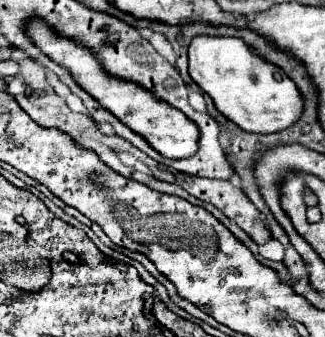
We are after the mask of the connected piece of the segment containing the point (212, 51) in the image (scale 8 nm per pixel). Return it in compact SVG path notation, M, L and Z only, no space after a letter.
M197 35L189 43L189 75L213 99L219 113L251 133L277 133L303 113L297 85L277 65L259 57L241 37Z

